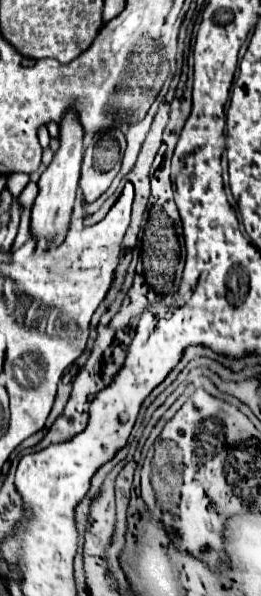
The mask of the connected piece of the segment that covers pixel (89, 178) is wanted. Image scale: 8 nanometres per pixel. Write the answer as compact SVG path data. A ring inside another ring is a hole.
M92 145L86 149L84 161L82 161L82 177L80 177L80 193L86 203L94 203L112 183L114 175L118 173L118 165L108 171L100 173L94 169L94 159L92 159Z

